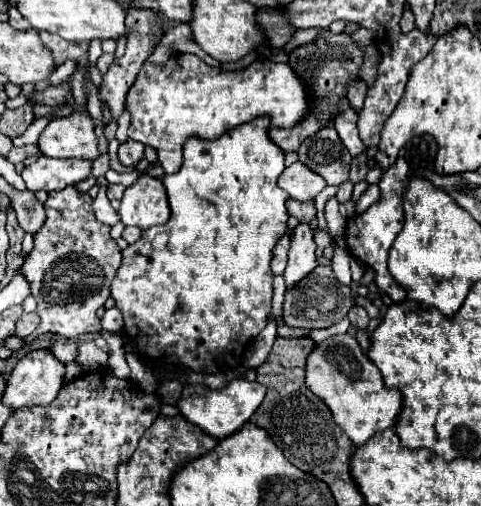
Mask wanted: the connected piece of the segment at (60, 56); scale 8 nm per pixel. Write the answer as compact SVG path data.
M40 32L40 38L42 38L42 42L52 50L56 64L62 64L62 62L66 62L66 60L76 60L76 62L78 62L78 60L88 52L88 42L74 44L74 42L62 40L60 36L54 36L54 34L50 34L50 32Z

